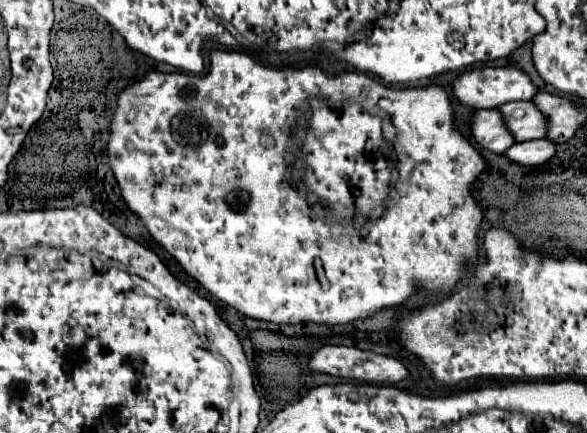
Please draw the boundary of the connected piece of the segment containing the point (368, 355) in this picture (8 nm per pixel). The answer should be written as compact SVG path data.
M324 346L324 348L320 348L312 356L310 366L316 372L326 372L326 374L340 376L340 378L354 378L354 380L368 382L368 384L396 384L396 382L400 382L400 380L410 376L410 372L402 364L402 360L398 360L394 356L376 354L376 352L370 352L370 350L348 348L348 346Z

